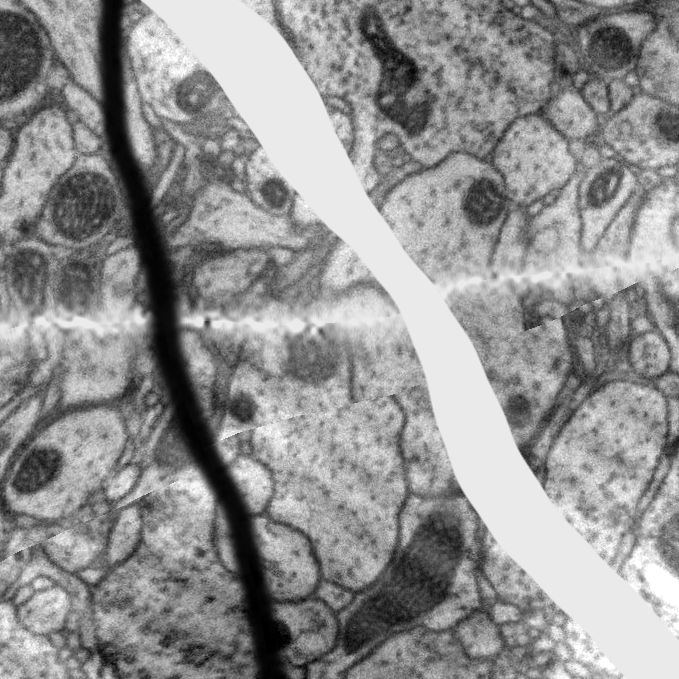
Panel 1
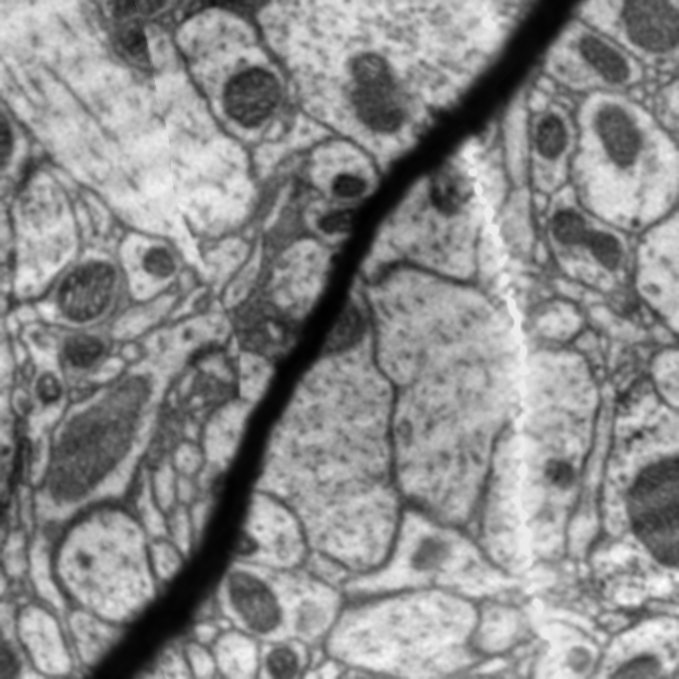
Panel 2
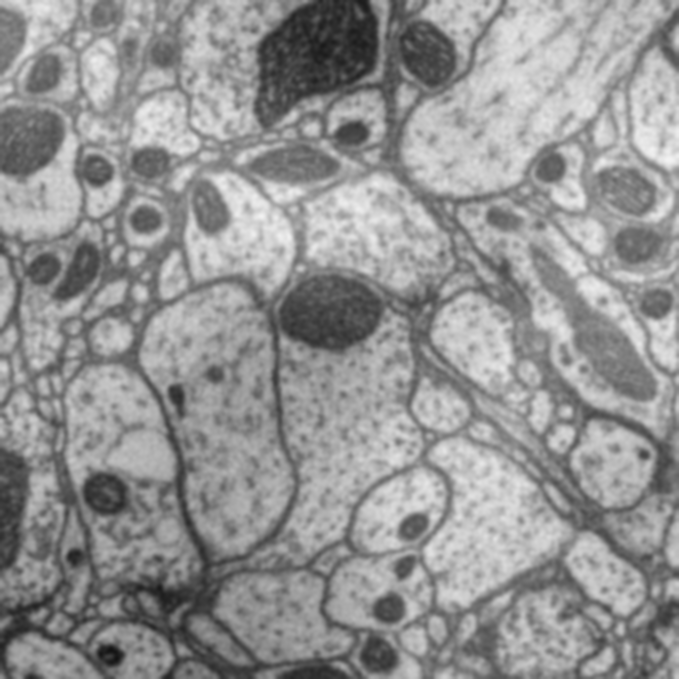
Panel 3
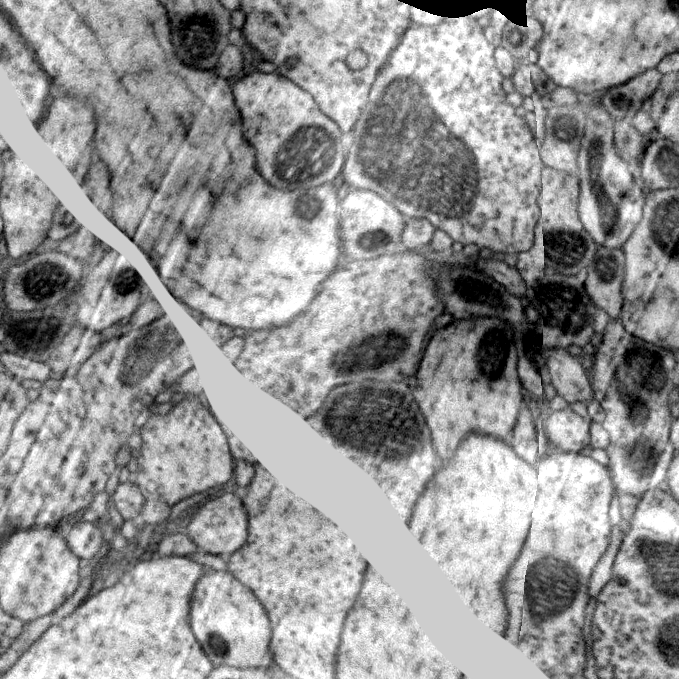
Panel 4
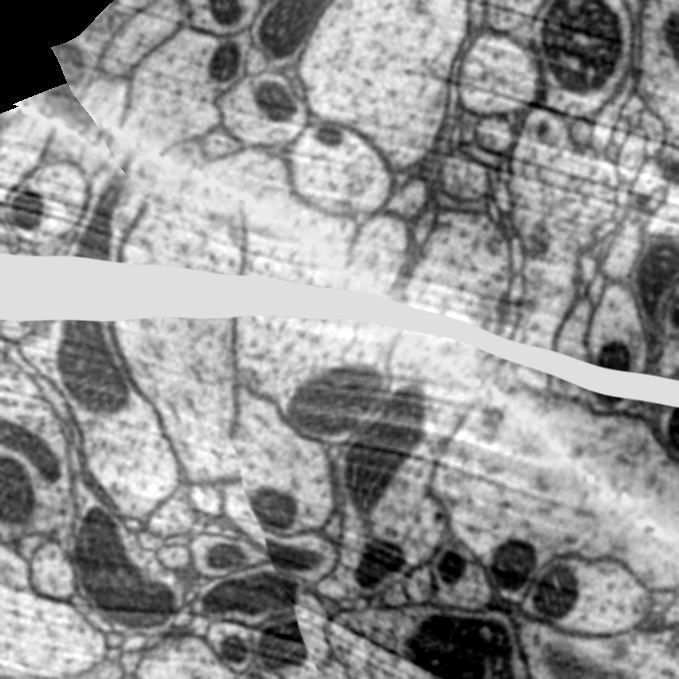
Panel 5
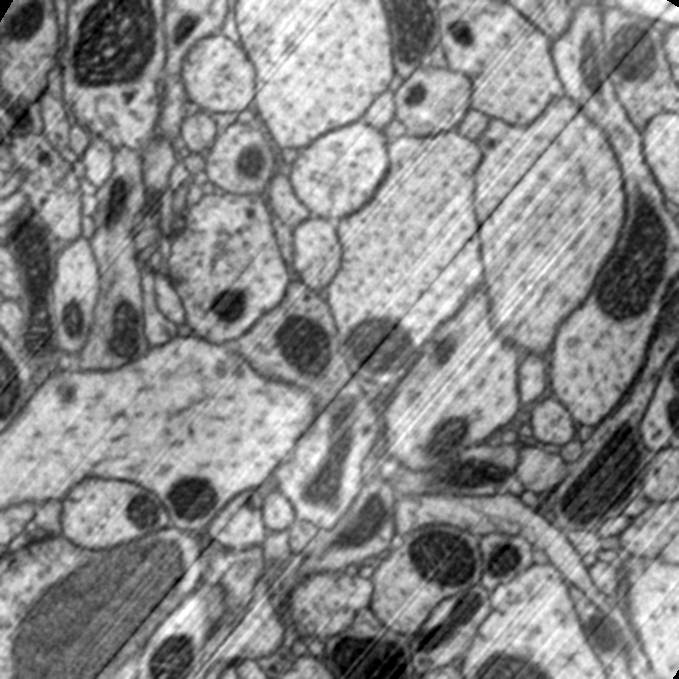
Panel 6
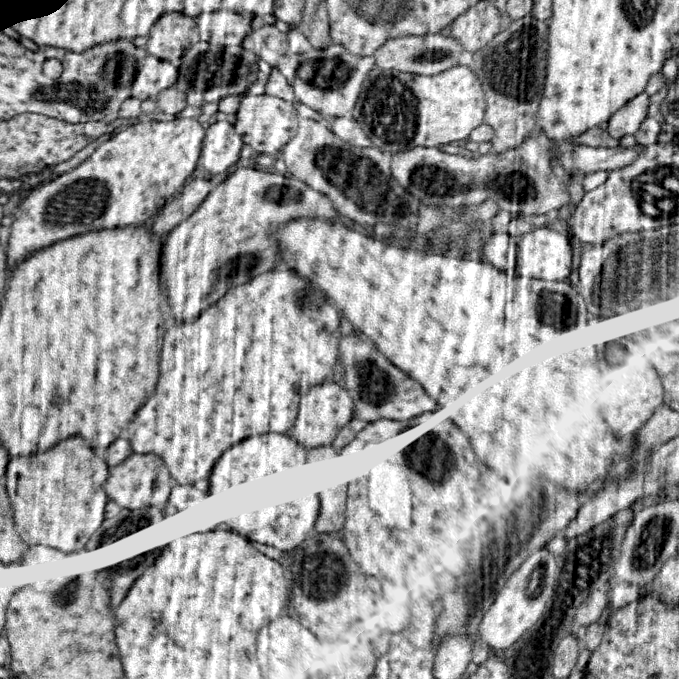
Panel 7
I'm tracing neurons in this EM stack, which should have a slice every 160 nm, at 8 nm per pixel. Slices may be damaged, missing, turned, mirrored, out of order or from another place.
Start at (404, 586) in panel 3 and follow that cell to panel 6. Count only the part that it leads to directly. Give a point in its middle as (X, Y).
(431, 99)

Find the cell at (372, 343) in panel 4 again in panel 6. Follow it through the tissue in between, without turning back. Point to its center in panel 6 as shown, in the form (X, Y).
(296, 343)

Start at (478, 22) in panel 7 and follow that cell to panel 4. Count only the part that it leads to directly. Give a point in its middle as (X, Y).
(665, 165)

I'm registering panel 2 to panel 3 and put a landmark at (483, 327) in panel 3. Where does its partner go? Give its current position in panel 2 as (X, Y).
(236, 429)

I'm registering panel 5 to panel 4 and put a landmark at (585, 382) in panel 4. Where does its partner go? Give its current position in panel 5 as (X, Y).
(188, 561)

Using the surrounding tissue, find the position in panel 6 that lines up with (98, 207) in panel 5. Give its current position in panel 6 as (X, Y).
(638, 158)

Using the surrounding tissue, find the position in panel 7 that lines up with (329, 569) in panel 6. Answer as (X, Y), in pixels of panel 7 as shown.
(490, 171)

